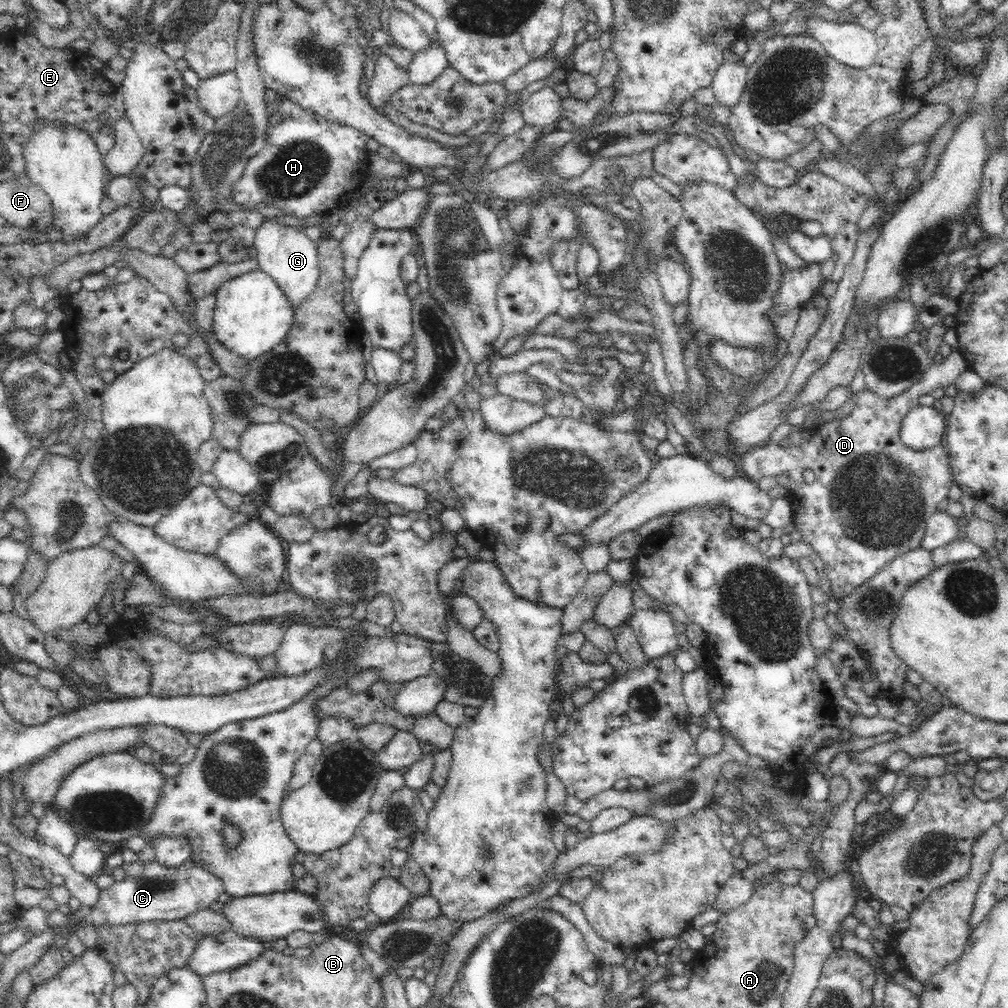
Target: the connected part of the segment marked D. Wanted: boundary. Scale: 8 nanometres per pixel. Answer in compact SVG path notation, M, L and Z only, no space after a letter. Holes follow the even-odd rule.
M954 349L940 364L932 363L918 382L892 398L878 396L864 386L850 397L854 408L849 414L812 427L809 436L802 437L798 445L769 449L765 443L738 454L740 473L750 480L757 481L763 476L776 477L780 474L788 476L792 520L795 520L797 530L802 532L801 540L810 544L824 563L823 572L830 579L832 587L831 599L850 596L854 589L869 581L885 564L908 550L919 548L925 535L926 521L938 510L938 504L948 497L954 478L946 447L938 444L926 450L914 450L906 446L901 439L901 424L906 413L919 405L919 396L931 394L935 388L945 389L954 385L958 376L966 370L966 360L958 349ZM806 468L814 472L812 483L806 483L802 477Z

